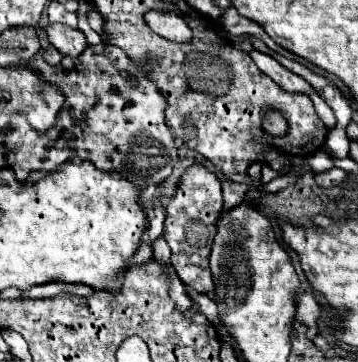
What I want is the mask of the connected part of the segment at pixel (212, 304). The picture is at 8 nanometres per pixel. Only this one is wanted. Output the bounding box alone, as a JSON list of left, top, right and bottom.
[186,286,221,327]

